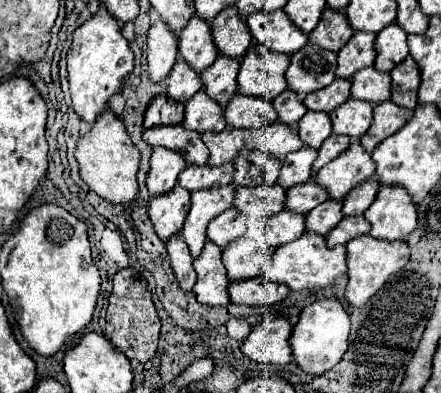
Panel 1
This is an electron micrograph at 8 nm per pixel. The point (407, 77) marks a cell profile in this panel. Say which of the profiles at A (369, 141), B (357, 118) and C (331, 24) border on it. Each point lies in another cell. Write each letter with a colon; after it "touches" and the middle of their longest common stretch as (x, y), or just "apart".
A: touches (400, 105)
B: apart
C: apart

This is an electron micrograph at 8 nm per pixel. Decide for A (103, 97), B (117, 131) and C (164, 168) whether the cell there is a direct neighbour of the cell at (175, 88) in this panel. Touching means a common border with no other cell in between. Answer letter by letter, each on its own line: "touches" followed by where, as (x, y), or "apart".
A: apart
B: apart
C: apart

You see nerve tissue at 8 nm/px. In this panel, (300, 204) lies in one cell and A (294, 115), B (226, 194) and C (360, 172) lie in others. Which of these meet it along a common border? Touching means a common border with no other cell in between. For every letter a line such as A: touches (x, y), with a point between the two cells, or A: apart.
A: apart
B: apart
C: touches (322, 186)

